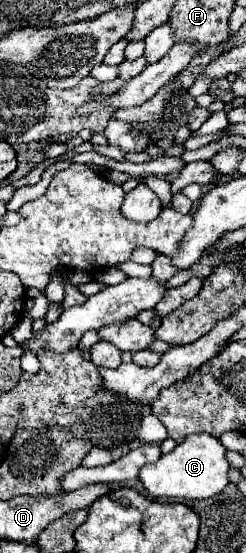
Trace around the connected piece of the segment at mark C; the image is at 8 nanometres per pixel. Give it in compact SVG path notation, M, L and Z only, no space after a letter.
M192 435L186 437L174 451L160 455L156 463L148 463L140 469L138 479L152 497L186 497L186 499L206 499L218 495L228 485L228 461L226 449L220 439L212 435Z

